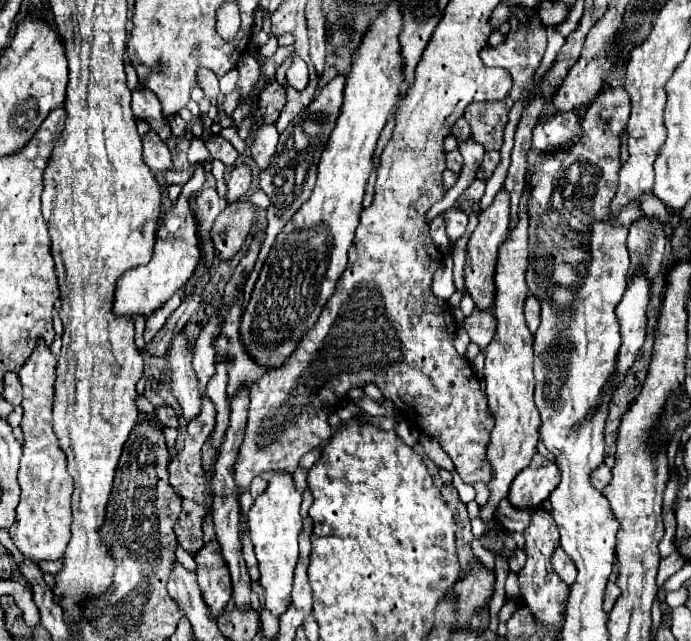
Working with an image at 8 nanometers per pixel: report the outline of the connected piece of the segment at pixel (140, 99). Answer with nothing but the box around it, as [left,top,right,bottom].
[132,86,172,142]

